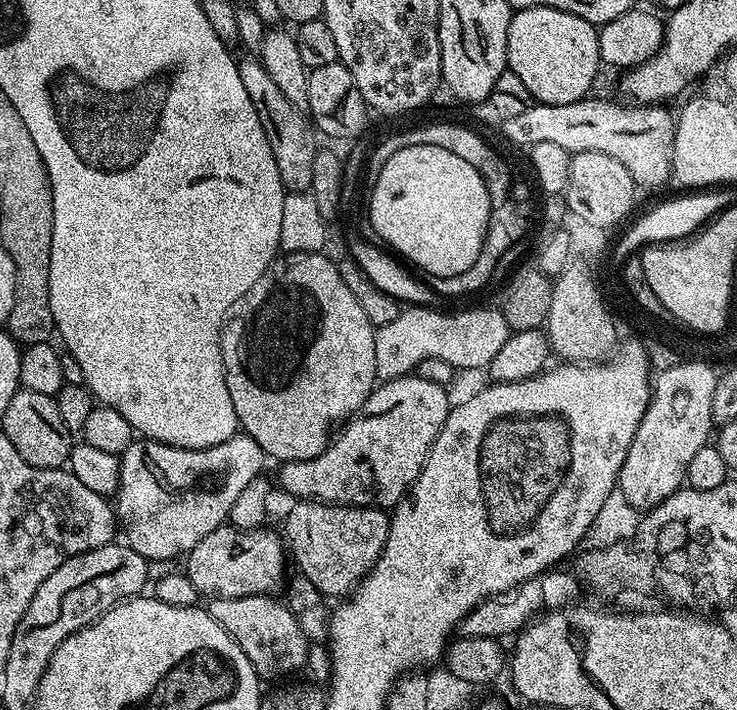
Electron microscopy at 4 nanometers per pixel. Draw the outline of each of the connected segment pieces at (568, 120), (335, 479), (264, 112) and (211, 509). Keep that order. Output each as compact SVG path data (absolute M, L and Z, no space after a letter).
M585 98L567 104L566 106L554 106L553 104L533 103L530 110L522 114L514 114L503 121L504 136L512 144L525 144L531 146L538 142L554 142L562 146L569 154L577 152L601 152L610 154L626 166L626 170L632 175L637 185L669 183L672 175L672 144L675 142L676 123L673 113L667 112L664 106L630 106L623 108L612 100L592 100Z
M415 374L388 380L373 388L368 401L360 411L339 429L338 435L329 443L328 449L309 460L294 460L283 465L280 484L300 500L318 500L326 504L349 506L371 506L391 509L409 495L410 489L424 469L424 460L432 448L436 436L448 417L450 403L441 385L426 382L426 378Z
M255 55L239 57L238 74L242 78L242 86L246 86L246 94L250 94L254 102L258 122L262 122L262 130L266 130L266 142L270 142L270 150L274 150L274 162L278 164L278 174L285 189L288 192L308 192L314 178L314 158L318 151L318 136L309 117L296 108L282 90L278 90L274 78L266 74L266 66Z
M237 432L231 436L231 438L227 439L226 442L219 443L218 446L201 449L172 447L169 444L158 443L142 438L134 440L127 450L121 453L120 457L120 479L117 481L117 491L114 496L114 512L117 521L122 525L123 535L124 532L126 534L126 537L124 537L125 543L129 548L134 549L136 553L142 554L142 556L150 562L155 562L155 560L168 560L180 554L181 556L185 555L190 552L202 538L207 536L207 534L221 527L227 521L230 506L238 500L238 496L242 494L242 490L261 475L260 470L263 468L264 463L266 463L266 457L261 446L243 432Z

